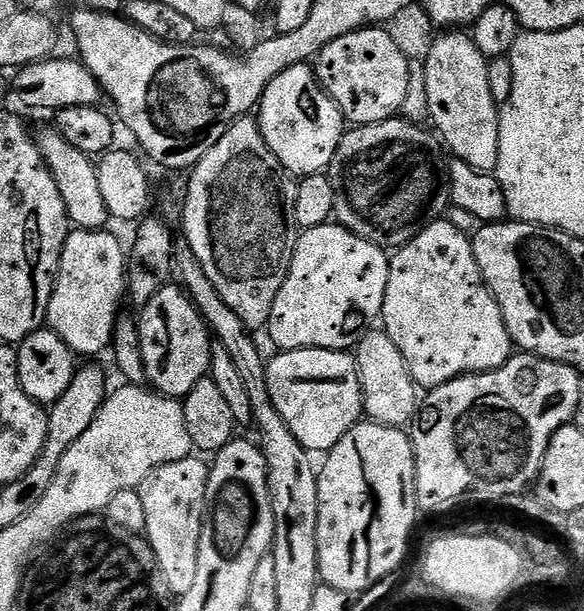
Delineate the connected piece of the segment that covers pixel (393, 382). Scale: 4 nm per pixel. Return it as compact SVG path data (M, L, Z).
M384 330L373 331L366 331L355 349L363 412L374 424L404 429L419 411L419 389L407 370L407 362L403 362L403 354L399 354L399 346Z

